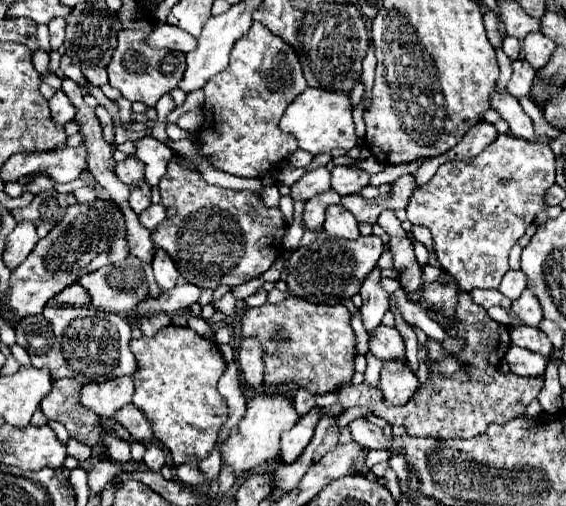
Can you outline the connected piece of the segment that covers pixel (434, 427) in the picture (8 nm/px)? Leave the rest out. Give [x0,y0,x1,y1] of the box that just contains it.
[403,289,543,439]

